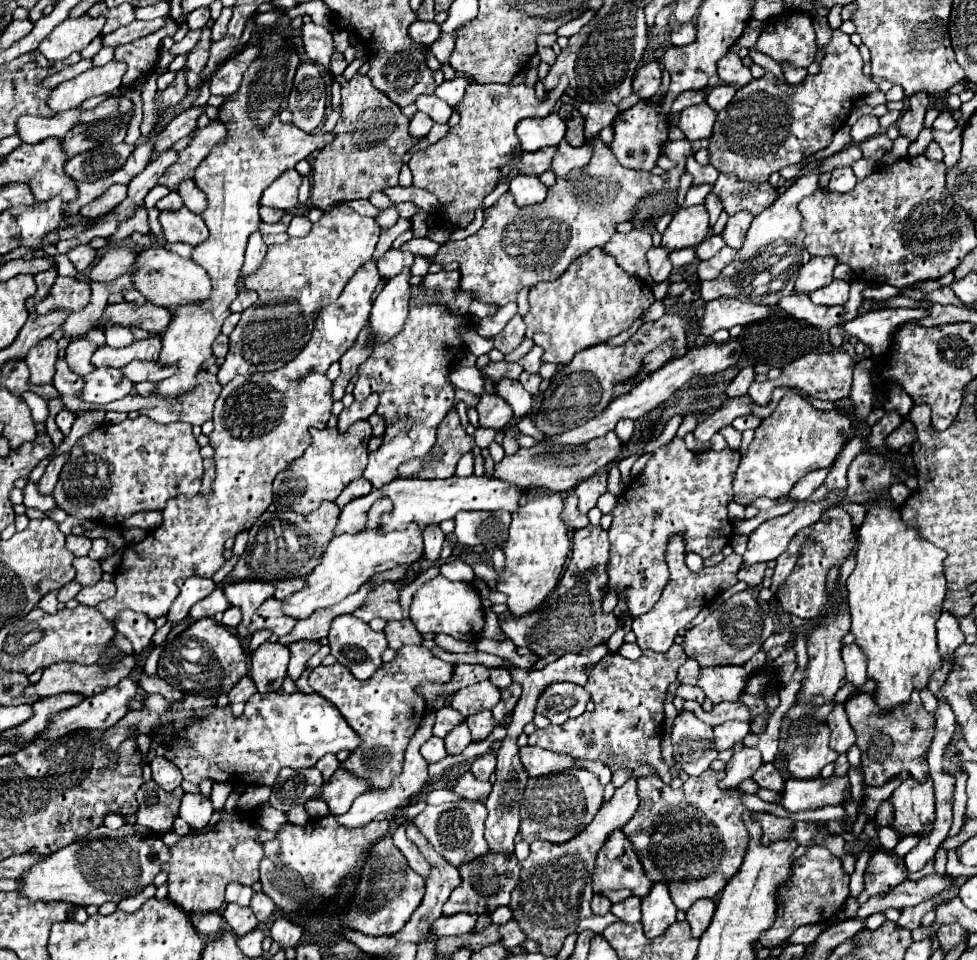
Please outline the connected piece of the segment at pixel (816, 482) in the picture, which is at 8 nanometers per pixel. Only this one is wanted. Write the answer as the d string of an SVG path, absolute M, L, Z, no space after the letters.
M830 468L815 470L802 477L792 488L788 500L802 501L808 498L812 492L823 484Z

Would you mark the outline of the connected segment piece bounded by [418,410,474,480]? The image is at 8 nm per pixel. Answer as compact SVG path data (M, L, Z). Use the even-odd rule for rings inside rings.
M450 410L448 416L440 422L436 444L440 444L440 450L442 450L440 460L428 464L428 468L422 468L418 472L418 478L432 480L432 478L450 478L450 476L454 476L456 462L460 460L460 456L464 456L466 452L472 450L474 438L468 436L464 432L464 428L460 426L456 410Z

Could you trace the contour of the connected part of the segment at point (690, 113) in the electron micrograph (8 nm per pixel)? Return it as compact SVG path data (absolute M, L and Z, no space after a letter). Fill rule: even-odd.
M702 102L698 106L688 106L682 110L678 128L686 134L690 142L704 140L712 136L714 120L716 120L716 112L706 102Z

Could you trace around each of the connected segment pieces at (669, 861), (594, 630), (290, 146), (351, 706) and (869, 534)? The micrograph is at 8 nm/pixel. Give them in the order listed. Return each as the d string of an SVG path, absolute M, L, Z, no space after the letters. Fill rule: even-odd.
M706 770L696 778L704 788L694 794L666 786L656 774L636 778L640 806L622 832L632 842L642 866L646 866L646 876L652 882L664 882L672 902L682 912L686 912L696 900L714 898L722 892L728 880L738 872L746 854L748 830L744 828L744 818L752 816L752 812L740 802L738 788L718 788L722 778L724 770Z
M588 524L586 528L574 530L570 564L558 584L558 588L554 590L554 594L530 616L500 620L502 632L516 646L532 648L532 652L540 658L546 658L548 654L562 656L564 652L580 652L584 648L594 648L598 644L608 642L608 638L618 628L618 618L608 616L602 610L604 584L608 584L608 574L606 574L608 560L610 560L608 532L604 532L600 526L592 526L592 524ZM554 598L560 600L560 616L546 616L550 602Z
M264 34L258 40L262 52L244 72L244 80L232 96L220 106L218 120L228 128L224 144L216 144L212 152L200 162L200 168L194 172L196 186L206 194L206 210L202 218L210 230L210 238L192 250L192 260L200 264L212 280L212 296L208 304L188 304L180 312L172 314L172 320L162 336L162 354L158 364L176 364L178 370L174 376L158 382L156 396L180 396L194 388L196 372L202 362L212 356L212 342L220 334L222 322L230 314L230 304L236 298L236 282L240 268L244 264L246 240L260 226L260 196L284 170L294 168L300 160L308 158L314 150L324 148L332 142L332 134L306 134L292 124L280 120L282 108L286 108L282 98L288 98L288 92L294 84L296 68L300 66L300 56L282 34ZM258 112L274 112L274 116L262 128Z
M404 646L396 650L392 662L382 664L382 668L362 682L338 662L332 666L314 668L308 678L310 688L330 700L342 712L350 728L362 738L360 748L350 752L350 756L342 762L342 768L368 780L372 788L388 788L388 784L392 784L392 780L400 774L406 746L424 714L424 702L414 688L426 680L448 682L452 678L452 668L452 664L434 658L424 646Z
M886 500L872 504L866 512L864 524L860 526L860 548L856 554L856 570L846 580L848 606L852 614L854 642L866 656L868 678L876 682L874 700L880 712L890 712L910 700L912 690L922 690L928 686L930 676L940 670L942 660L936 644L936 620L942 612L942 602L946 594L946 578L942 572L942 562L946 552L922 540L916 530L908 528L900 512L892 508Z

